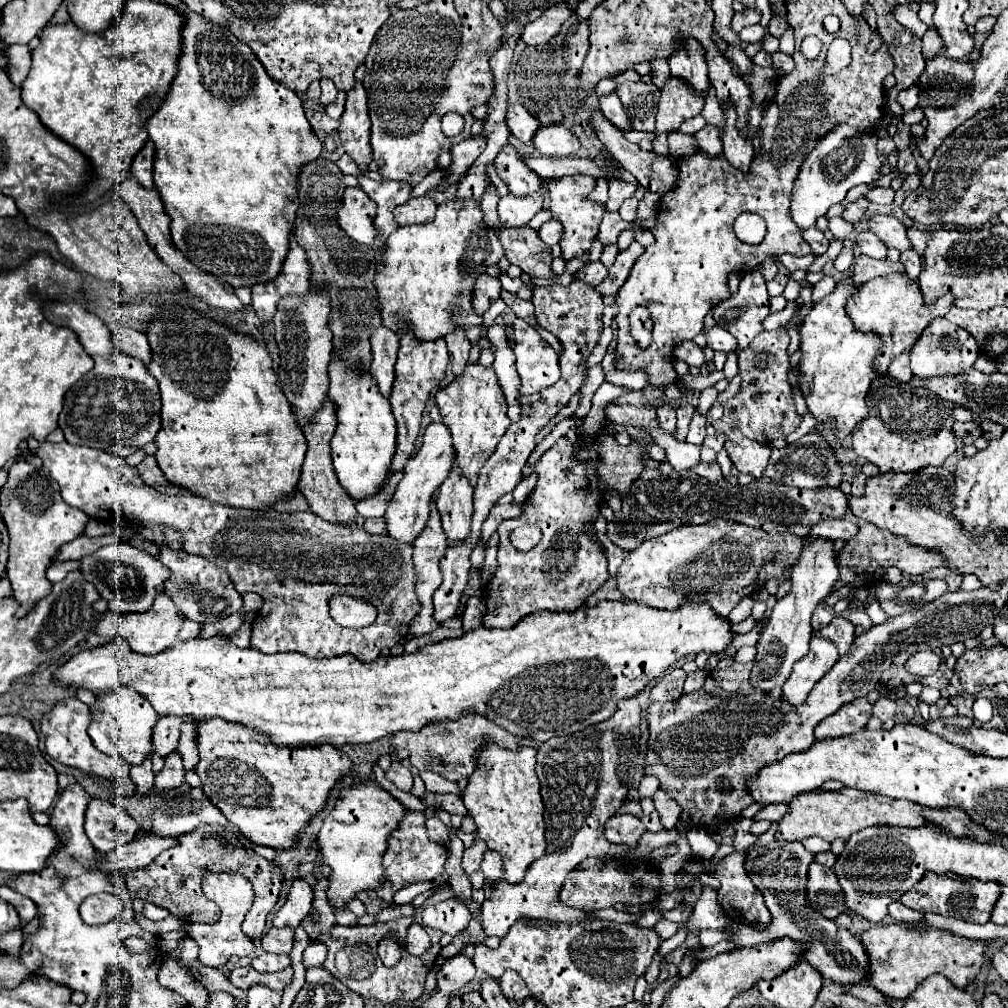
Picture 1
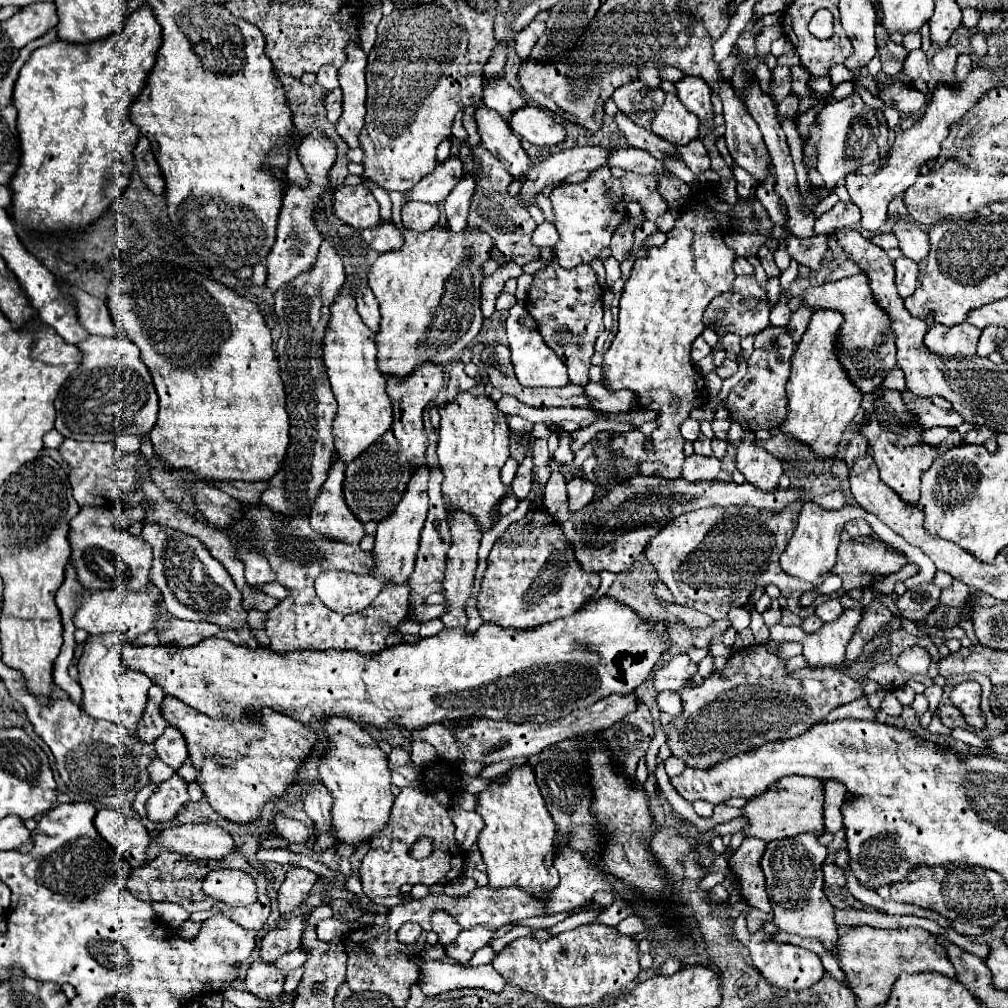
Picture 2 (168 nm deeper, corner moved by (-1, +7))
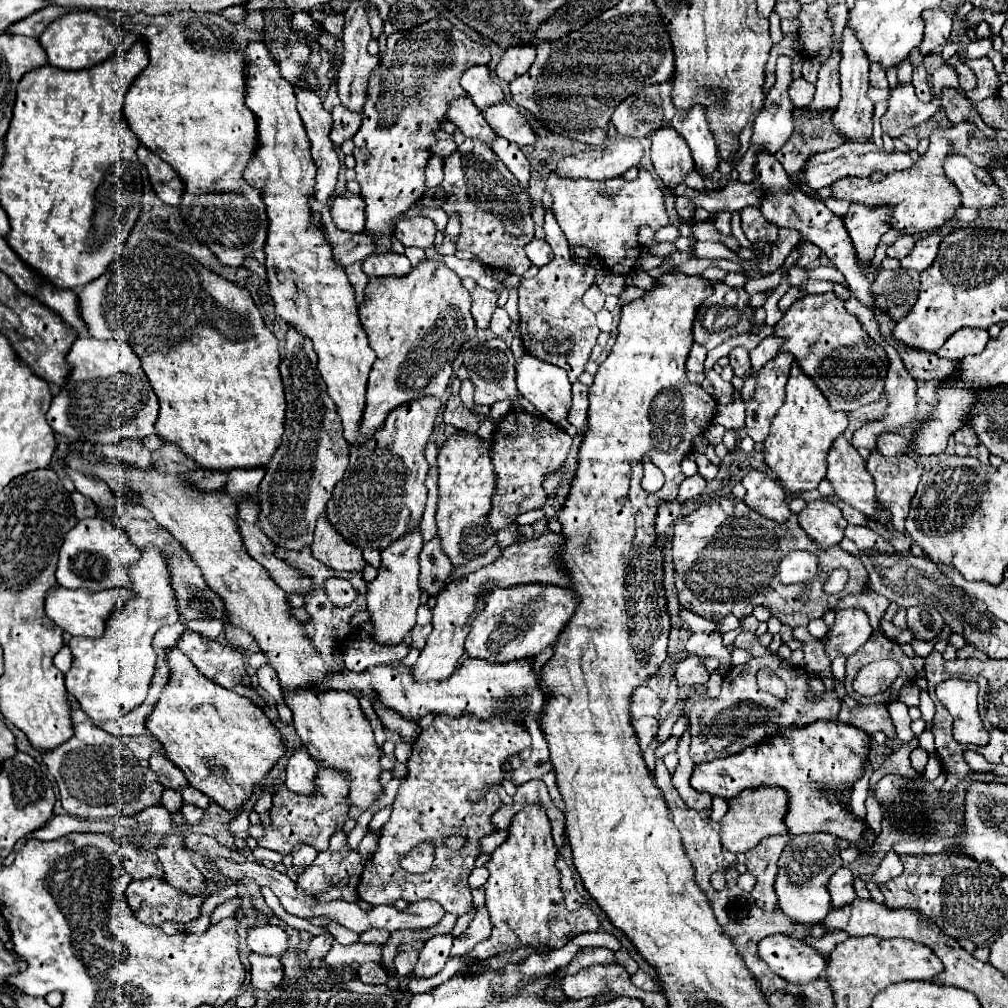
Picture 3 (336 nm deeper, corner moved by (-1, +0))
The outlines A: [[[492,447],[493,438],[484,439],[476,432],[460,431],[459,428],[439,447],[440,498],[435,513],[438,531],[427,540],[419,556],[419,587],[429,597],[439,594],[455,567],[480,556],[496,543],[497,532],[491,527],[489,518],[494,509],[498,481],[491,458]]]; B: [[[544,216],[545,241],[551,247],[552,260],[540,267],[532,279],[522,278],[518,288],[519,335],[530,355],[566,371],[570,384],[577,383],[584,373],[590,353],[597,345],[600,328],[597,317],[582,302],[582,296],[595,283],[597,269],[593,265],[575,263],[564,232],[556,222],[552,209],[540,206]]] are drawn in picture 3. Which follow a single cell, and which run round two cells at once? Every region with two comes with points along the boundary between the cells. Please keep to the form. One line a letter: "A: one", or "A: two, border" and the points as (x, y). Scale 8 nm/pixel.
A: two, border (438, 533), (442, 550), (454, 567)
B: one

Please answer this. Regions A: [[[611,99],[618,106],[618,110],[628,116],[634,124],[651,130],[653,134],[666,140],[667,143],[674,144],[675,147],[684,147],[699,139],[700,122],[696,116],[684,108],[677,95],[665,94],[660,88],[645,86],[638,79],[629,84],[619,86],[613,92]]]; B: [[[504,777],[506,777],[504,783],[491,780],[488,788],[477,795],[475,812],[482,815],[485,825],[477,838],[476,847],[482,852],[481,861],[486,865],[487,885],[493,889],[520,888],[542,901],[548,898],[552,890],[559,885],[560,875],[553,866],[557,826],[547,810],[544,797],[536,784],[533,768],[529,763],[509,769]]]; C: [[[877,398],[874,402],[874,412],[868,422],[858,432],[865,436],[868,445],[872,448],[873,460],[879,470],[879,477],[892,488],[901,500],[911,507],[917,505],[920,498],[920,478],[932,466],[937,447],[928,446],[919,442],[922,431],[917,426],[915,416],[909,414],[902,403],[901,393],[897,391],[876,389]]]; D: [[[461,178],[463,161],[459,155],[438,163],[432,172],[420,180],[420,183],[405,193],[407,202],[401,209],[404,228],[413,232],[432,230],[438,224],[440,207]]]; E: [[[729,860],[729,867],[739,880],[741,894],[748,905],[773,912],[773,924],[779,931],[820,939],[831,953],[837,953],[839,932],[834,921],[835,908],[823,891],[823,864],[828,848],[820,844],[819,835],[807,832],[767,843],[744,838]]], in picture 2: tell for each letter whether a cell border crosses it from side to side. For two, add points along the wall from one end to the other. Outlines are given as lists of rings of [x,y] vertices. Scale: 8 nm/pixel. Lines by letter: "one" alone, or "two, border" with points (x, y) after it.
A: two, border (665, 94), (663, 104), (651, 119), (649, 128)
B: one
C: one
D: two, border (407, 201), (414, 200), (432, 203), (439, 207)
E: two, border (767, 843), (760, 856), (760, 866), (764, 875), (766, 893), (773, 911)

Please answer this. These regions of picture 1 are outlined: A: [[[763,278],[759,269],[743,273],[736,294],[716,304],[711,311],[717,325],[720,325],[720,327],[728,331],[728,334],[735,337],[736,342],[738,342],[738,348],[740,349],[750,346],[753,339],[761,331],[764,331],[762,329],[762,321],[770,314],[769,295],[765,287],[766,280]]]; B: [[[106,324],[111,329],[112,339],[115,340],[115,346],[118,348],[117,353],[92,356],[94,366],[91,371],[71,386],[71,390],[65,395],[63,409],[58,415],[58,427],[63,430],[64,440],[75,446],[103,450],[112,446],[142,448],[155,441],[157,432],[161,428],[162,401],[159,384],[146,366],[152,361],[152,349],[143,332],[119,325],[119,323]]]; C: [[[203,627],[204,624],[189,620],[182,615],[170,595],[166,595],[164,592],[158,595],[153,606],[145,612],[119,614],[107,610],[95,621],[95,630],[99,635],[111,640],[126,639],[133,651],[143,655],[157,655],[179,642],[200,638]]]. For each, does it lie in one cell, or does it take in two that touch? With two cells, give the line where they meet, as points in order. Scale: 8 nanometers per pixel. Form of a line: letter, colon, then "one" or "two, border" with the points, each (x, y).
A: one
B: two, border (117, 350), (134, 356), (145, 364)
C: one

